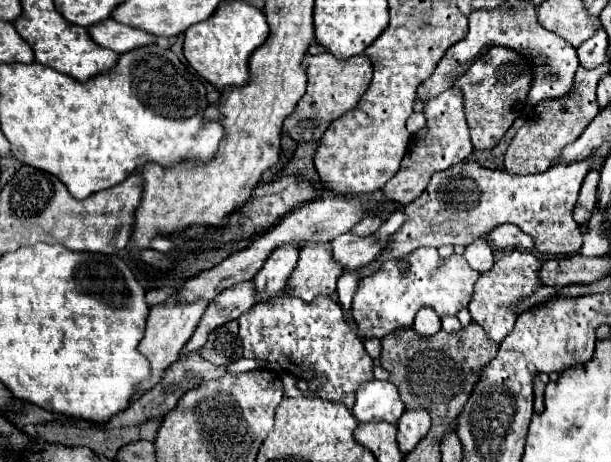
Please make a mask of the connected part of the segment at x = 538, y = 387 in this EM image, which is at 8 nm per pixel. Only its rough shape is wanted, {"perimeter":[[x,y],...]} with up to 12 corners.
{"perimeter":[[547,374],[535,376],[535,412],[543,412],[543,390]]}

